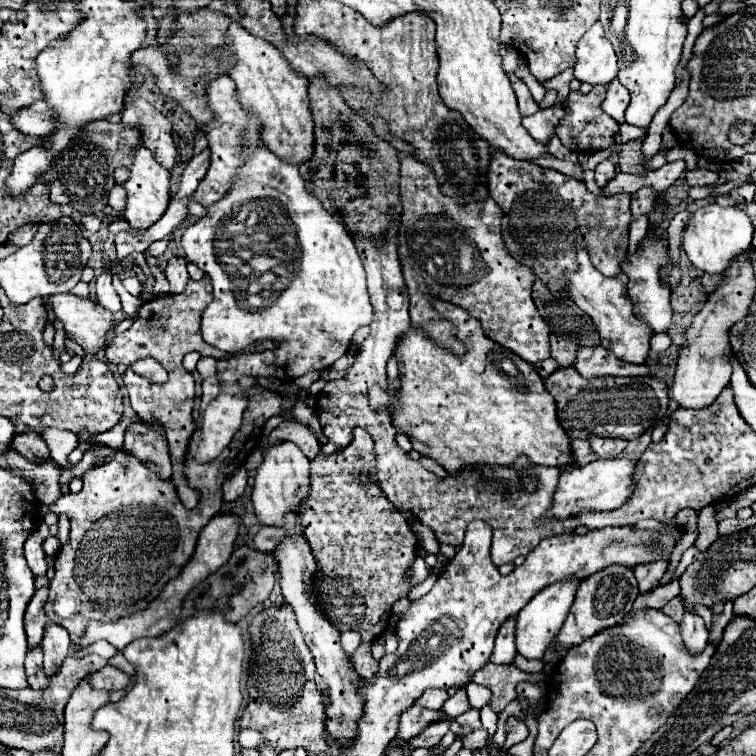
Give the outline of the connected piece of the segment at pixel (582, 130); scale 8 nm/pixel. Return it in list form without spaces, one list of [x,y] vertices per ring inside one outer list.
[[[598,85],[588,95],[582,95],[580,91],[568,95],[568,111],[556,129],[556,135],[564,147],[576,153],[588,153],[588,151],[602,151],[614,145],[618,123],[610,115],[606,115],[600,107],[604,101],[604,93],[606,93],[606,87]]]

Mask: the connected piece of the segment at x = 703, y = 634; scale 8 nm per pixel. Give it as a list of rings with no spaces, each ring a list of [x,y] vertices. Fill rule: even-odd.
[[[684,613],[684,619],[680,623],[680,633],[684,647],[690,655],[698,655],[704,651],[708,643],[708,631],[704,627],[702,617],[698,617],[696,613]]]

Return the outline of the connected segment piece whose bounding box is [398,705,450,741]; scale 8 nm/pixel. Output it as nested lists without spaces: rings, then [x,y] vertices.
[[[414,705],[414,707],[410,707],[410,711],[402,713],[400,729],[398,729],[398,739],[410,741],[412,737],[420,735],[428,725],[432,725],[436,721],[450,721],[450,717],[446,717],[442,711],[424,709],[424,707]]]

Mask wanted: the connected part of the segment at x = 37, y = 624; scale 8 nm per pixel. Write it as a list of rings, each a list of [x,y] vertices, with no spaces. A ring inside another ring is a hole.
[[[48,587],[36,589],[32,599],[28,601],[28,607],[24,613],[24,629],[26,629],[26,639],[28,639],[30,649],[40,645],[40,641],[44,637],[44,629],[50,623],[50,619],[44,613],[46,599],[48,599]]]

